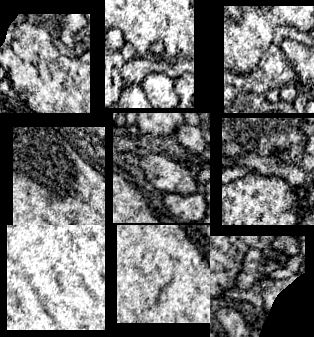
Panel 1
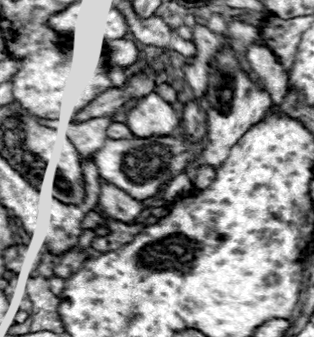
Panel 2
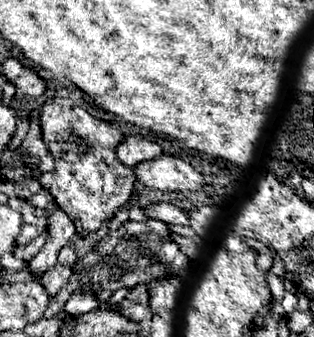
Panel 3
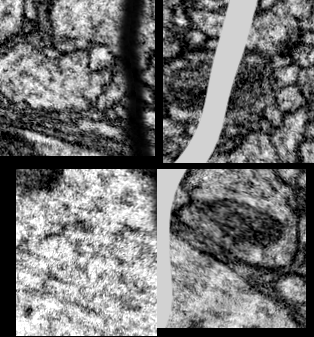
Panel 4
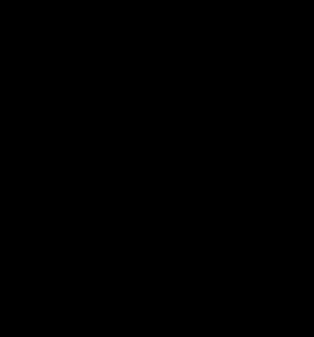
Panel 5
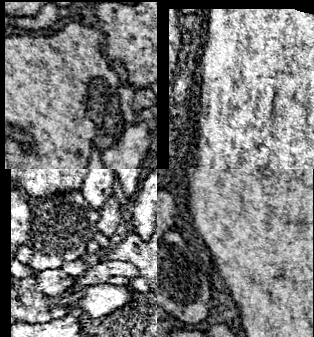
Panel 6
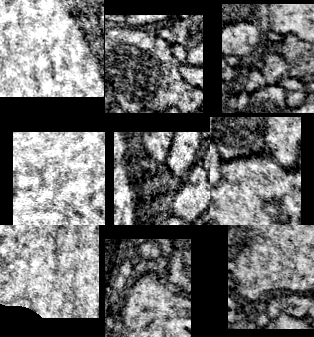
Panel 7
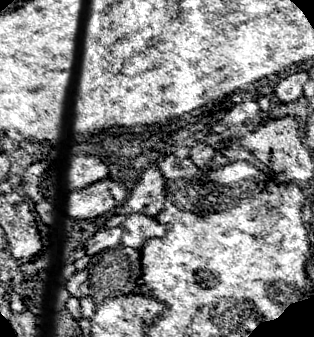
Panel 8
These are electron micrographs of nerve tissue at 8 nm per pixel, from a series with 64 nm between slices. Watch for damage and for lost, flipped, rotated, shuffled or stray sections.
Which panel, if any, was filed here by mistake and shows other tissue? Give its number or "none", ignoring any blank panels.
2

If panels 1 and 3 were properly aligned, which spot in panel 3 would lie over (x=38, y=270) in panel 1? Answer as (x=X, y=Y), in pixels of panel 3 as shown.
(x=249, y=26)

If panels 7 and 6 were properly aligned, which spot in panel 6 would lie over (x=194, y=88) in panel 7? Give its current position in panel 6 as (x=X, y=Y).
(x=130, y=262)

